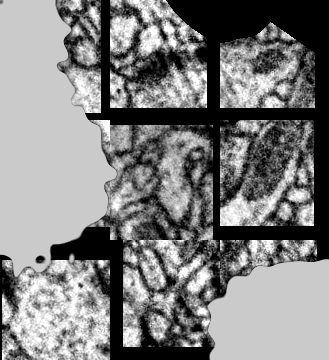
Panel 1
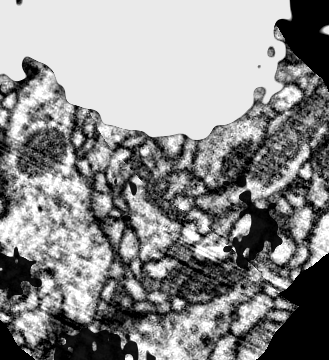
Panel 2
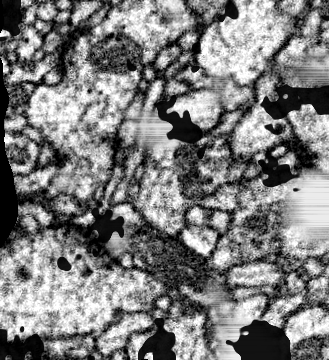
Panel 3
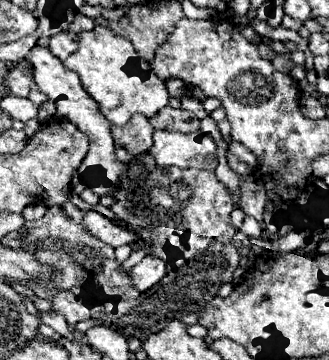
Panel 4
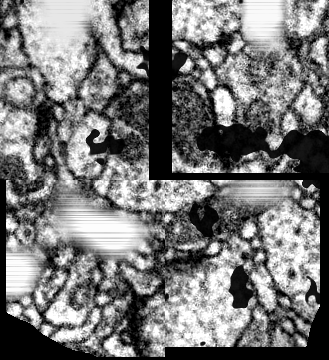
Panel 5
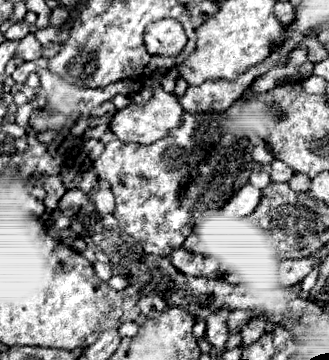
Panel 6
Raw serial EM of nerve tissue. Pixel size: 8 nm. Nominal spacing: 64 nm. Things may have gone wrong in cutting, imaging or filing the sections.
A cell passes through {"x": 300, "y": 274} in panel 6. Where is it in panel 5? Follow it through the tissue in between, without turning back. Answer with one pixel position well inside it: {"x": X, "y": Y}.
{"x": 309, "y": 105}

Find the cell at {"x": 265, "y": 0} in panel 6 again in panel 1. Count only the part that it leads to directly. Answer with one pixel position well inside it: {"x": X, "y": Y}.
{"x": 93, "y": 107}

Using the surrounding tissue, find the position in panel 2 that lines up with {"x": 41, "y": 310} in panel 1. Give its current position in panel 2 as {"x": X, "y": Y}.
{"x": 30, "y": 222}

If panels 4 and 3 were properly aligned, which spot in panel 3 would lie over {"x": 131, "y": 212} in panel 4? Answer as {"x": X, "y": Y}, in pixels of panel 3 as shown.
{"x": 239, "y": 169}

